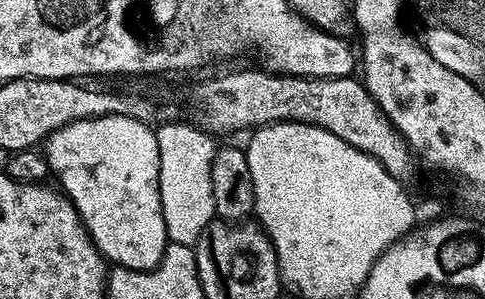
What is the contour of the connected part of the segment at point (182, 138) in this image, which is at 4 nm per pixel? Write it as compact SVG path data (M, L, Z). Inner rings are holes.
M165 123L156 130L163 223L167 223L167 235L172 244L196 246L203 231L215 217L211 191L211 163L218 146L213 145L214 138L196 124L177 124Z

